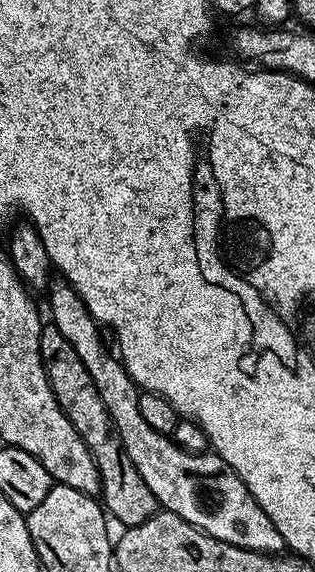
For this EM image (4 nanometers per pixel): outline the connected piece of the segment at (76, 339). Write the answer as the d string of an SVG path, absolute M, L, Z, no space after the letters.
M56 281L47 288L47 295L48 311L52 314L51 326L66 337L74 353L78 353L82 365L86 365L86 373L90 373L94 389L98 389L98 397L102 397L102 405L106 405L106 413L116 438L120 440L120 447L126 457L130 457L134 469L142 473L142 481L146 481L150 493L154 493L157 504L218 541L260 551L263 555L283 552L286 544L282 533L278 533L274 521L266 517L262 505L258 505L233 467L226 465L226 461L211 450L187 451L179 447L171 435L150 429L140 412L140 388L124 368L123 362L104 348L104 339L100 336L101 324L86 309L80 294L67 281Z

